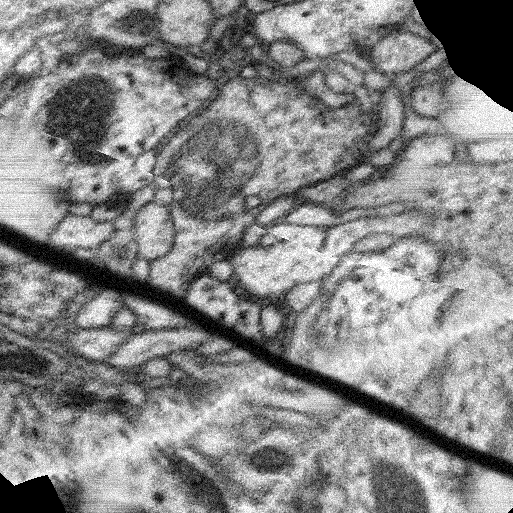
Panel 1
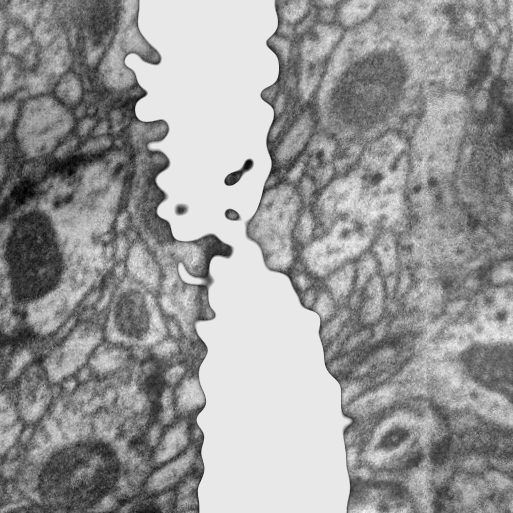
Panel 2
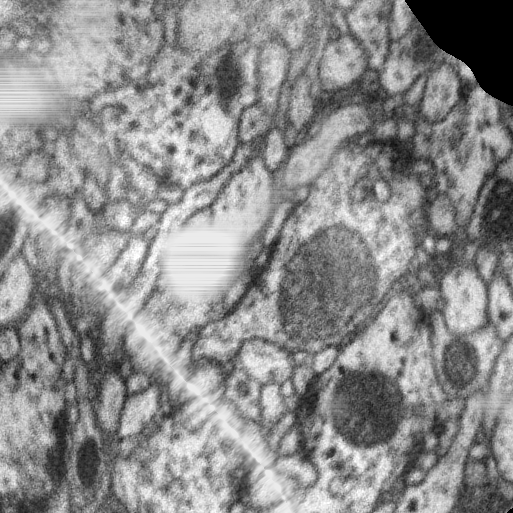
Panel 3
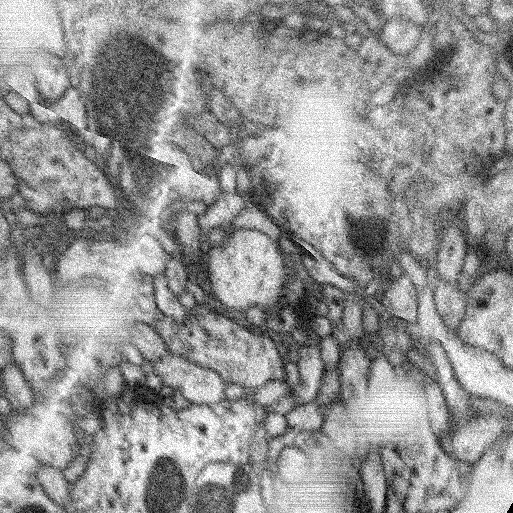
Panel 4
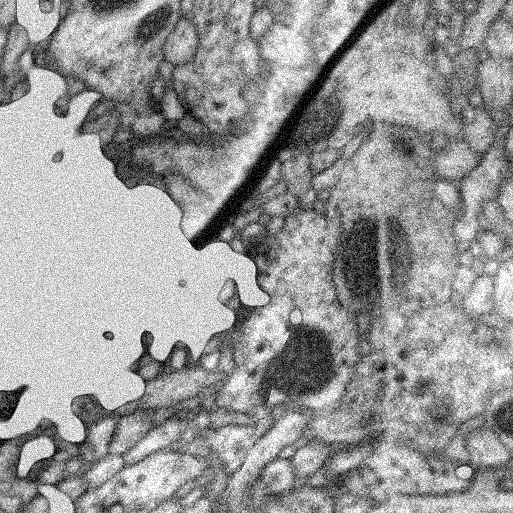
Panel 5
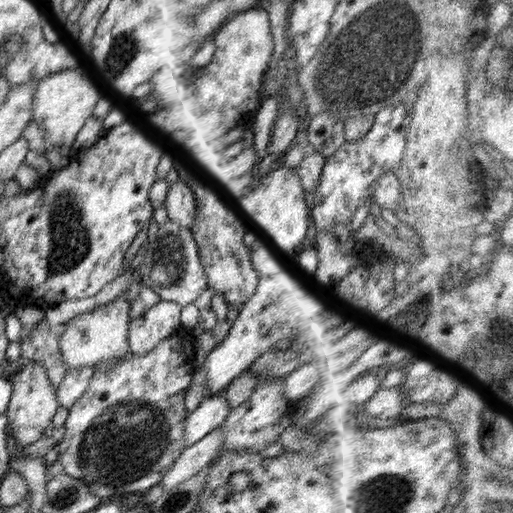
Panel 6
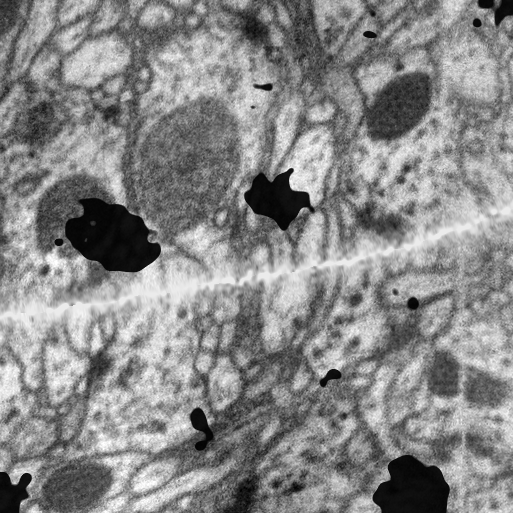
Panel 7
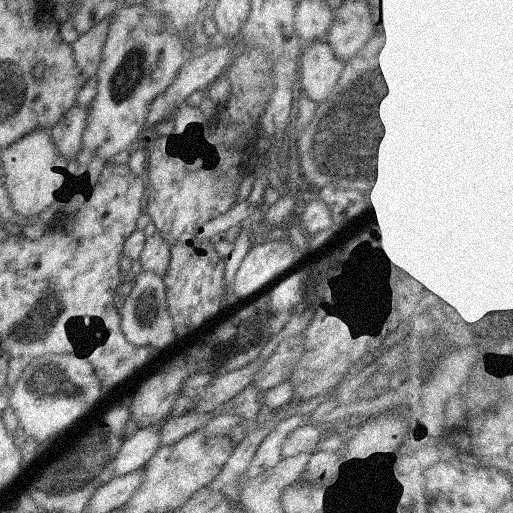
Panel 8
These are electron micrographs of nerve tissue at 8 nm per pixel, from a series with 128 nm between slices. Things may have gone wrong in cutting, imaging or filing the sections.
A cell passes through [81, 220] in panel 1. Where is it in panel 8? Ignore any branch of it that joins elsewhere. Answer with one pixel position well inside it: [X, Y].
[56, 390]

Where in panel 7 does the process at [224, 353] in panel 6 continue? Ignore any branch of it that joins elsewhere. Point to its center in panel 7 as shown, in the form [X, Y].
[289, 293]

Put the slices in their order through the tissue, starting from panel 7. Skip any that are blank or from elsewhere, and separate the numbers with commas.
7, 3, 1, 2, 6, 8, 4, 5

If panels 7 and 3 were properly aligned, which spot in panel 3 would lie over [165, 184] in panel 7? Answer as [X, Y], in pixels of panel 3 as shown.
[328, 310]

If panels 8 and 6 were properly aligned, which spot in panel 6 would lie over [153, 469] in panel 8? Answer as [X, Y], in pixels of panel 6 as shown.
[211, 448]

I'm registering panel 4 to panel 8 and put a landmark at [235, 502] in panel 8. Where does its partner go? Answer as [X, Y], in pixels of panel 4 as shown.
[455, 394]

